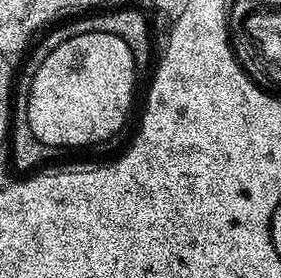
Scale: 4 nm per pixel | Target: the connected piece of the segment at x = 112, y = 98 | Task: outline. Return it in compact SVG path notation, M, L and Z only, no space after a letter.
M87 32L79 36L71 36L71 40L63 40L63 44L59 48L55 48L53 53L45 58L43 64L39 64L37 77L33 78L29 85L31 132L35 132L39 136L39 140L43 140L45 146L50 148L56 148L56 146L93 146L96 142L107 141L110 134L116 132L117 126L124 124L125 110L129 110L133 106L133 74L135 75L135 67L131 56L131 48L127 48L127 44L123 44L123 40L119 40L119 36L111 36L107 32Z

